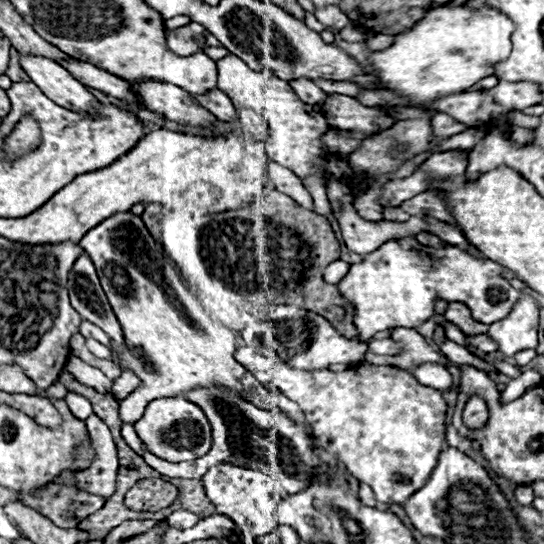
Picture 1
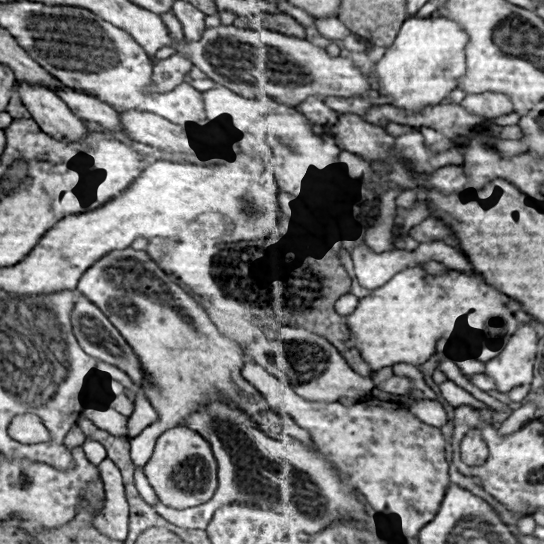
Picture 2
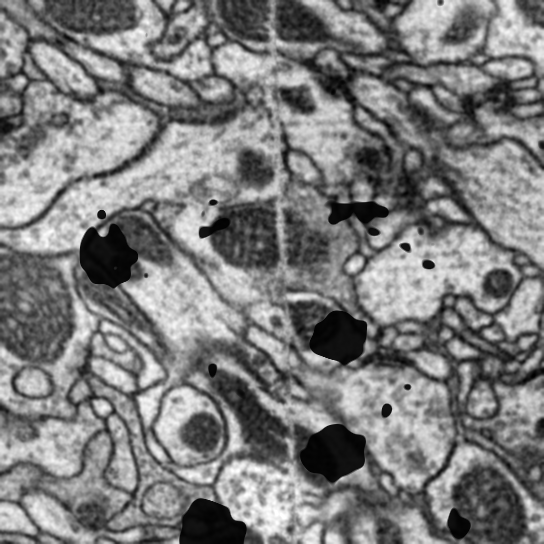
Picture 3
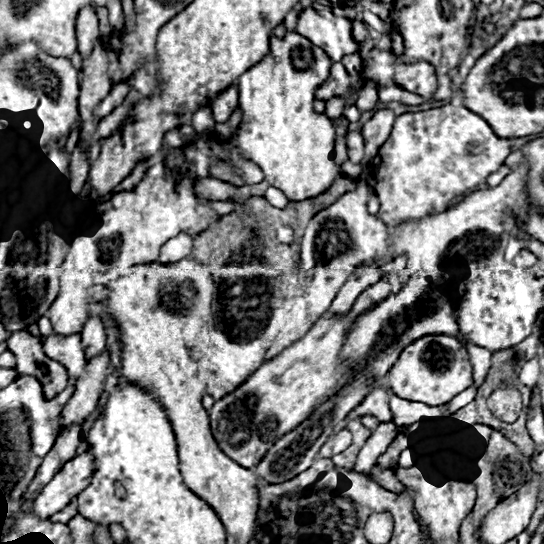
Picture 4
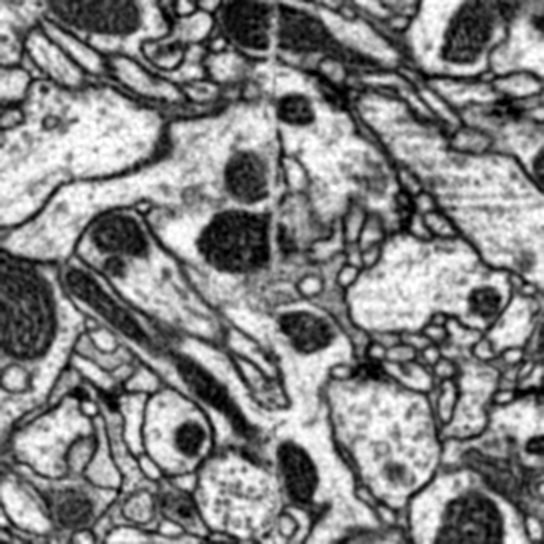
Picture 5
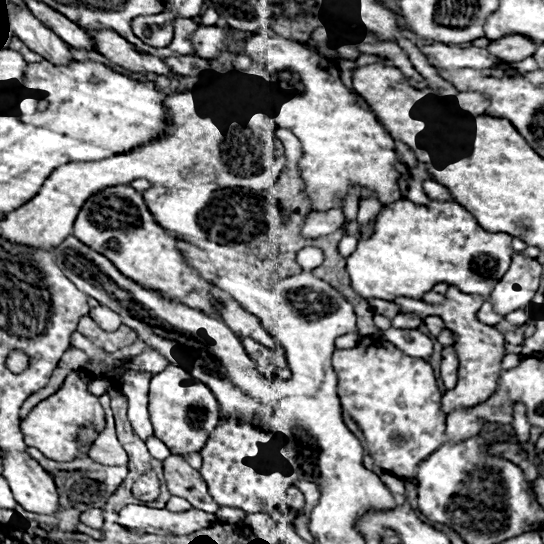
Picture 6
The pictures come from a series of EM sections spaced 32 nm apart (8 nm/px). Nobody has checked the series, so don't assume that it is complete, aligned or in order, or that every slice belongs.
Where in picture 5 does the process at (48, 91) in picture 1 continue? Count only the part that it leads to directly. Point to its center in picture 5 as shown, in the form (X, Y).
(47, 55)

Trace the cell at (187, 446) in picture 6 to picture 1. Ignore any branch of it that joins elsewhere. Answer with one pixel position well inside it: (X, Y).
(177, 431)

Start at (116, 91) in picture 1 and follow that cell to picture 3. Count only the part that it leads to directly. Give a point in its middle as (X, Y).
(100, 67)

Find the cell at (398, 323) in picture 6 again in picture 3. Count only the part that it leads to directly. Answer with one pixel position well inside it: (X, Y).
(403, 342)

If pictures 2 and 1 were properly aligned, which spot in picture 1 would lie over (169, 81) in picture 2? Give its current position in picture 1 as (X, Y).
(185, 47)

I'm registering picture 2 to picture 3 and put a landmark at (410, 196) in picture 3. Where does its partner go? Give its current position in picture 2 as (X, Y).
(402, 240)

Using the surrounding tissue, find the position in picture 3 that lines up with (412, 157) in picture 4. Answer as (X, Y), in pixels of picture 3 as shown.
(402, 399)

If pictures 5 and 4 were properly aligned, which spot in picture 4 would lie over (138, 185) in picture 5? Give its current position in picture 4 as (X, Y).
(185, 406)

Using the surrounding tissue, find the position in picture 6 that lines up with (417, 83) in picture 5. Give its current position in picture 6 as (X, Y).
(409, 51)

